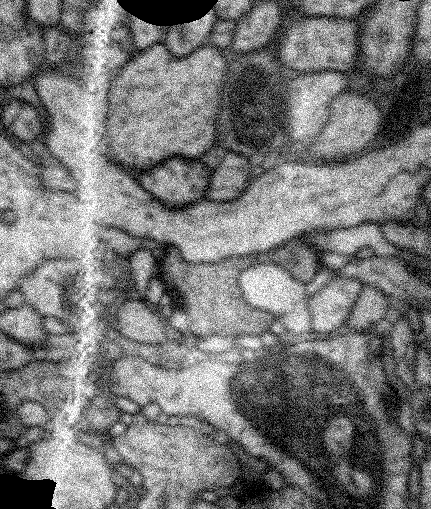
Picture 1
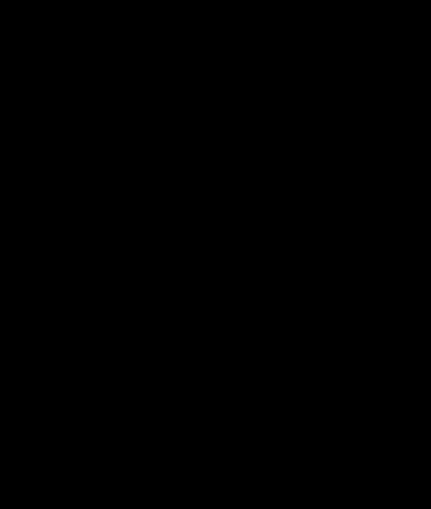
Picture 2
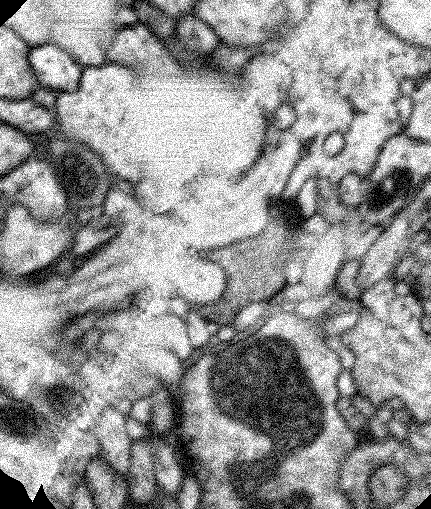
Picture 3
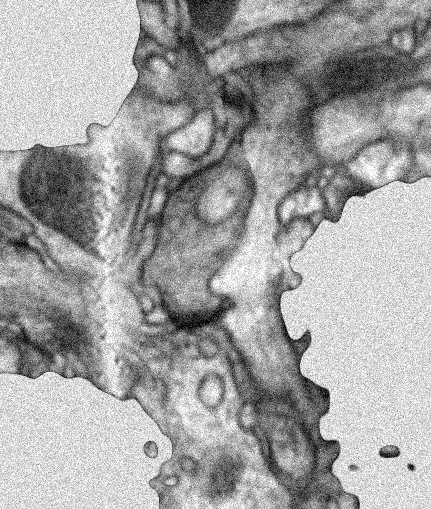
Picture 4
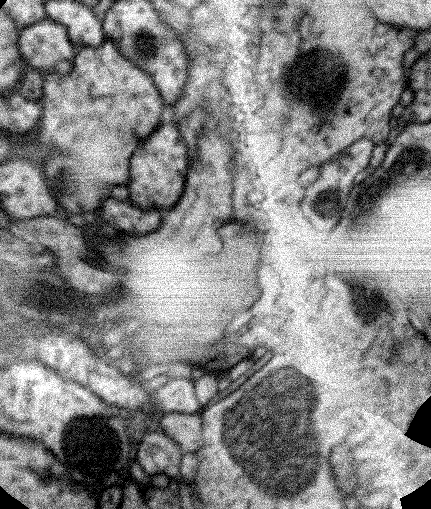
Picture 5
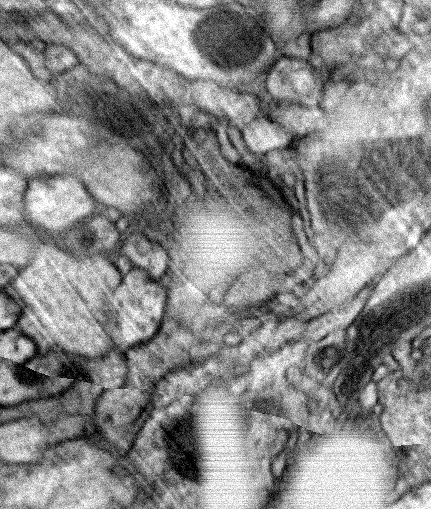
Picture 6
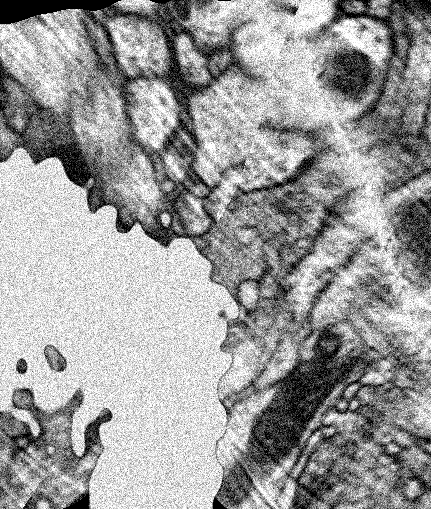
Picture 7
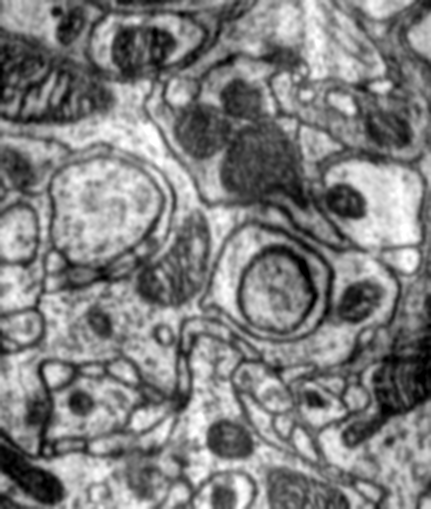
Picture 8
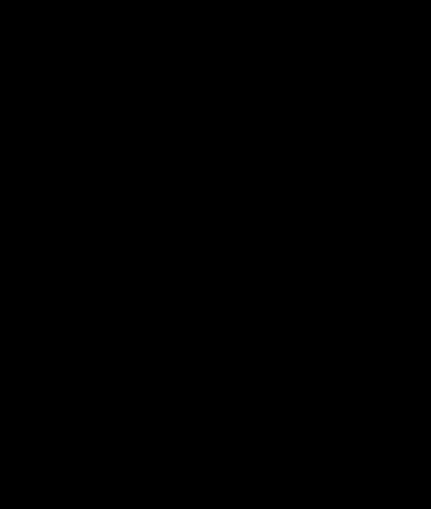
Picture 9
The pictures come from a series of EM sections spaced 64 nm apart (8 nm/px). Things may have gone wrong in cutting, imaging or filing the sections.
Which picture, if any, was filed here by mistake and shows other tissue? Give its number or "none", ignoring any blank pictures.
8

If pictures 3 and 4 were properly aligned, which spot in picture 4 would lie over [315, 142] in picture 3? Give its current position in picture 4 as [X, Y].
[230, 374]

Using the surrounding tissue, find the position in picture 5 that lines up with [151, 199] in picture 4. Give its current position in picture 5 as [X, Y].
[238, 376]

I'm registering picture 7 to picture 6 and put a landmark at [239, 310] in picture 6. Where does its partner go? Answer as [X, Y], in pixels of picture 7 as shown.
[270, 252]

